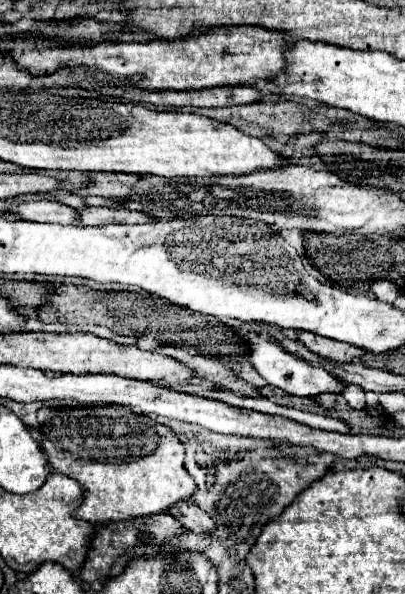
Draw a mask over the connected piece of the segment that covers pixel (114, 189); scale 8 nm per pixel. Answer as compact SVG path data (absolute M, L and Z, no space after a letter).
M90 173L94 185L80 189L78 195L102 195L102 197L116 197L124 199L130 197L132 187L140 181L140 175L130 173Z

